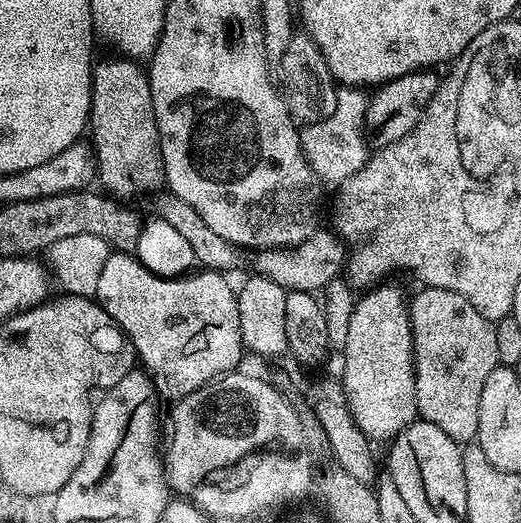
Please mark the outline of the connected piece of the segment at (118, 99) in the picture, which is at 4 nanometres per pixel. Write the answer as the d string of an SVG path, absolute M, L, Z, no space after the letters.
M116 55L111 57L108 61L103 61L94 66L93 76L91 79L91 119L89 122L89 138L90 144L95 151L95 164L97 166L97 181L98 184L103 184L102 188L106 190L110 196L116 199L128 199L127 197L143 197L146 193L155 193L160 188L164 188L167 176L165 175L165 167L163 166L163 156L161 155L161 139L157 131L157 119L153 111L153 99L151 98L151 78L145 72L138 60L132 59L124 55Z

